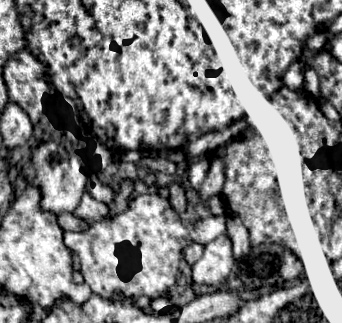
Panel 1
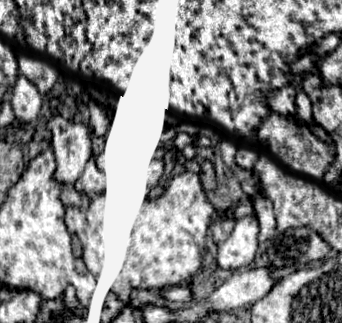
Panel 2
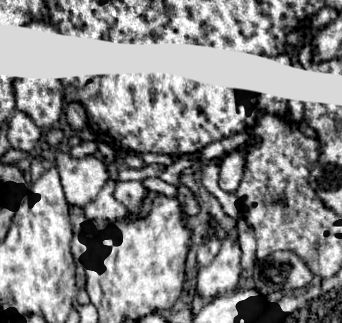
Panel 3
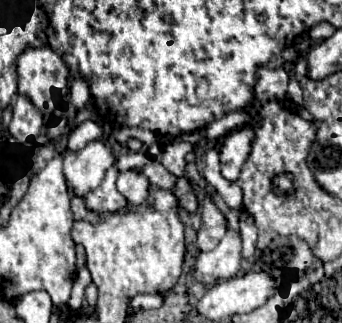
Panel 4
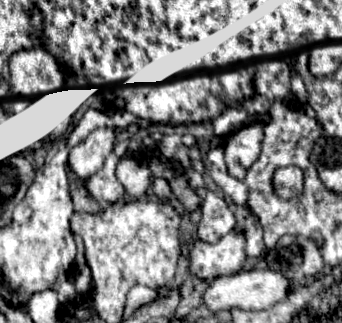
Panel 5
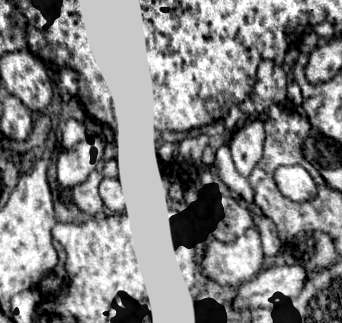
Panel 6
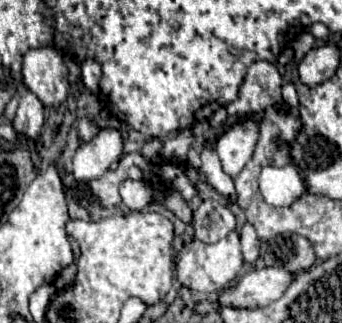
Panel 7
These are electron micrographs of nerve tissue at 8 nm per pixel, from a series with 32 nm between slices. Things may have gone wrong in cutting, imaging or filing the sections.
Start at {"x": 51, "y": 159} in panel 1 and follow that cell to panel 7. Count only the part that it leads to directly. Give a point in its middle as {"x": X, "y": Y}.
{"x": 93, "y": 160}

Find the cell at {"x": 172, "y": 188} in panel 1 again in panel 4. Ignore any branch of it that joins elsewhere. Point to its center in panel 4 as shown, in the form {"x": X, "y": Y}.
{"x": 185, "y": 196}

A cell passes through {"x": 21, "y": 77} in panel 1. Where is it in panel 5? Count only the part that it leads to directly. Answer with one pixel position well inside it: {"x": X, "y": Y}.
{"x": 35, "y": 76}

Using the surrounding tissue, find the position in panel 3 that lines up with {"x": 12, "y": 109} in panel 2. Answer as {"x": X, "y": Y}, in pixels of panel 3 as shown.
{"x": 7, "y": 140}

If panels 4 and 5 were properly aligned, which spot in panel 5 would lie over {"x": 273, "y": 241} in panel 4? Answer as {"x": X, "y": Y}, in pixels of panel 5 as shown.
{"x": 279, "y": 241}

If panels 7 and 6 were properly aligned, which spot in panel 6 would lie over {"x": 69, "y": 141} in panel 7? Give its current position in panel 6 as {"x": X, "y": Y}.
{"x": 57, "y": 143}

